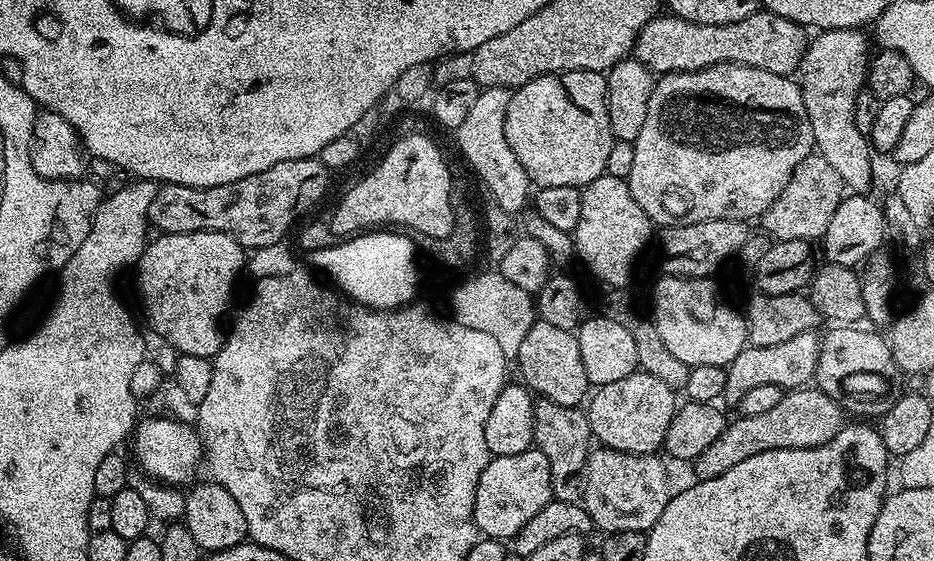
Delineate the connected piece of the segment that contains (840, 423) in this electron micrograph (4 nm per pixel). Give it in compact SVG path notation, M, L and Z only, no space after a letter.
M815 386L791 389L778 402L778 406L766 413L738 416L734 422L729 421L722 434L714 438L710 446L706 446L692 462L695 477L699 481L716 478L730 470L731 466L766 450L806 449L824 445L844 428L846 417L841 408L839 401Z

